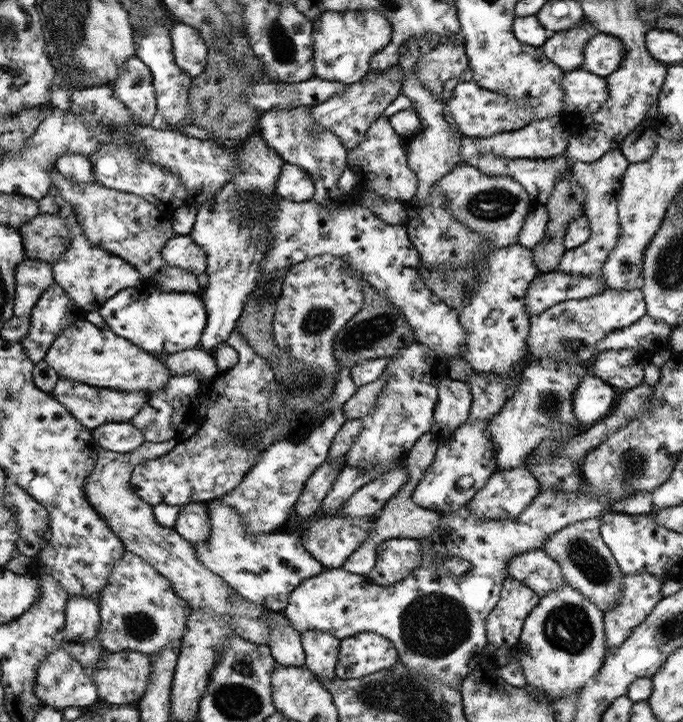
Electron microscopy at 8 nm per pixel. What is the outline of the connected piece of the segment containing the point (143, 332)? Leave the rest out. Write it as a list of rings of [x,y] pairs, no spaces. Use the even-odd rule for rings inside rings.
[[[149,283],[136,288],[118,291],[97,310],[108,328],[118,336],[134,342],[134,345],[150,354],[165,356],[198,346],[202,330],[208,326],[208,309],[198,294],[189,292],[166,292],[150,287]]]

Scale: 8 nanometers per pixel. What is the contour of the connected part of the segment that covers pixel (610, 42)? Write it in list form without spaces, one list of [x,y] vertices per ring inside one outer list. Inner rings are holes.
[[[598,33],[586,43],[581,69],[596,76],[608,77],[620,69],[624,54],[625,46],[619,38]]]

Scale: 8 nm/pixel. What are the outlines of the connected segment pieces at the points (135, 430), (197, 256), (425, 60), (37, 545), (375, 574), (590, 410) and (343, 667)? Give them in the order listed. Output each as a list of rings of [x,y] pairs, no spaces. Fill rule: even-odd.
[[[129,421],[96,427],[91,429],[91,435],[102,449],[112,452],[130,452],[146,442],[141,429]]]
[[[176,234],[166,243],[163,253],[169,266],[189,270],[196,276],[207,272],[208,256],[205,249],[195,242],[190,235]]]
[[[464,41],[463,44],[446,42],[416,61],[414,73],[416,79],[420,79],[420,83],[424,84],[424,89],[440,97],[445,81],[453,78],[463,80],[460,76],[468,68],[470,61],[466,55]]]
[[[8,482],[6,504],[16,510],[17,523],[21,527],[21,539],[17,543],[20,555],[36,558],[44,542],[40,536],[49,530],[49,512],[34,500],[21,486]]]
[[[390,538],[376,548],[376,564],[366,577],[376,587],[398,584],[420,567],[420,541],[412,538]]]
[[[592,373],[584,375],[572,395],[573,413],[579,424],[592,424],[615,408],[620,391]]]
[[[362,632],[341,639],[336,677],[362,679],[393,668],[398,660],[398,651],[390,640],[376,632]]]

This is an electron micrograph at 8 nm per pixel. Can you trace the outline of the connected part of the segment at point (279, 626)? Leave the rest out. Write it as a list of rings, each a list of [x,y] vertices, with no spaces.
[[[271,611],[274,620],[271,639],[268,641],[274,660],[278,666],[305,666],[305,650],[301,643],[301,633],[288,621],[284,612]]]

